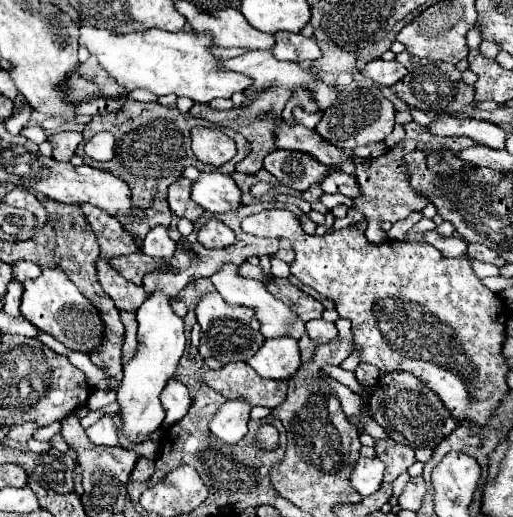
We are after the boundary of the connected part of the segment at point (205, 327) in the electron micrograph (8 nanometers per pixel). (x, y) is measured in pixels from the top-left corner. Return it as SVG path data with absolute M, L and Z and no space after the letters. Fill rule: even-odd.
M217 290L203 294L203 298L195 306L195 314L197 314L197 322L201 324L199 354L203 358L213 356L221 362L249 360L265 340L259 332L259 320L253 316L253 310L225 302Z

